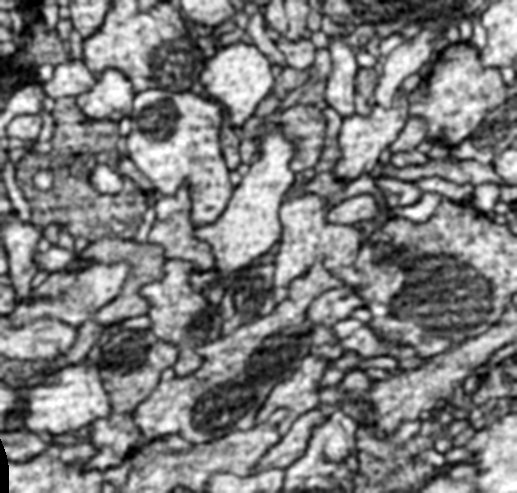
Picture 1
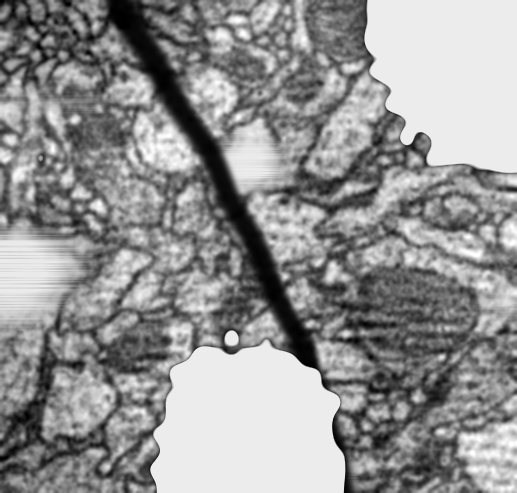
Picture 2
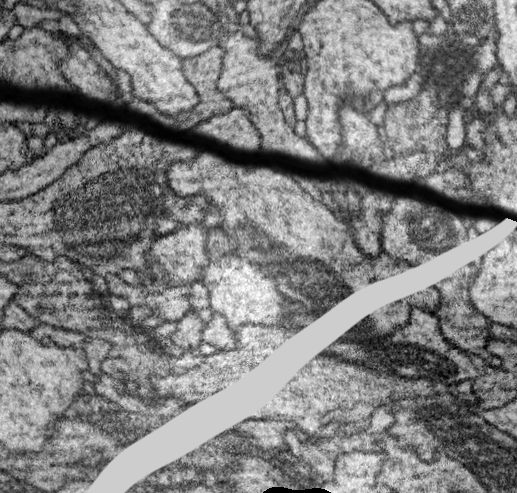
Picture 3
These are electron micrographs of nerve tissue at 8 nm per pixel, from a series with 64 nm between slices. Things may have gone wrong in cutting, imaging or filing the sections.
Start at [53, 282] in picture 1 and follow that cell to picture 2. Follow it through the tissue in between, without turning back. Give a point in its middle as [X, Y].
[92, 302]

